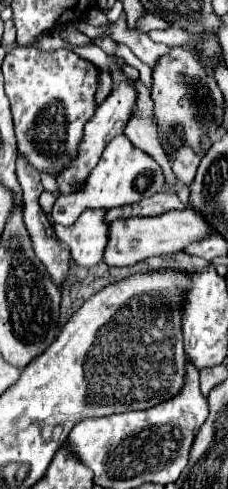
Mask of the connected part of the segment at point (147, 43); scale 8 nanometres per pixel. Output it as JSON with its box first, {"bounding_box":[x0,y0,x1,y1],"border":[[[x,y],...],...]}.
{"bounding_box":[109,19,169,67],"border":[[[119,19],[117,25],[111,27],[111,33],[109,33],[111,39],[119,41],[119,43],[125,43],[143,63],[147,63],[149,67],[155,67],[159,61],[159,57],[165,53],[169,53],[169,45],[165,43],[155,43],[149,39],[147,33],[139,33],[139,31],[127,31],[125,23]]]}

